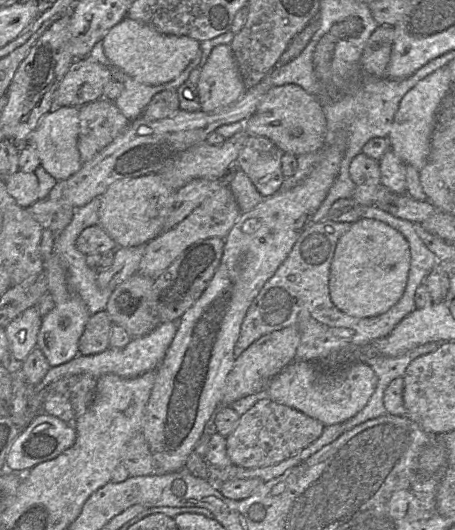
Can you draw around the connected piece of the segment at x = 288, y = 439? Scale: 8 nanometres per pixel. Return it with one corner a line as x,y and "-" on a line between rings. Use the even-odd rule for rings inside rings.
268,397
259,399
240,415
235,429
226,436
227,454
232,464
244,468
271,466
279,463
311,444
323,432
318,420

